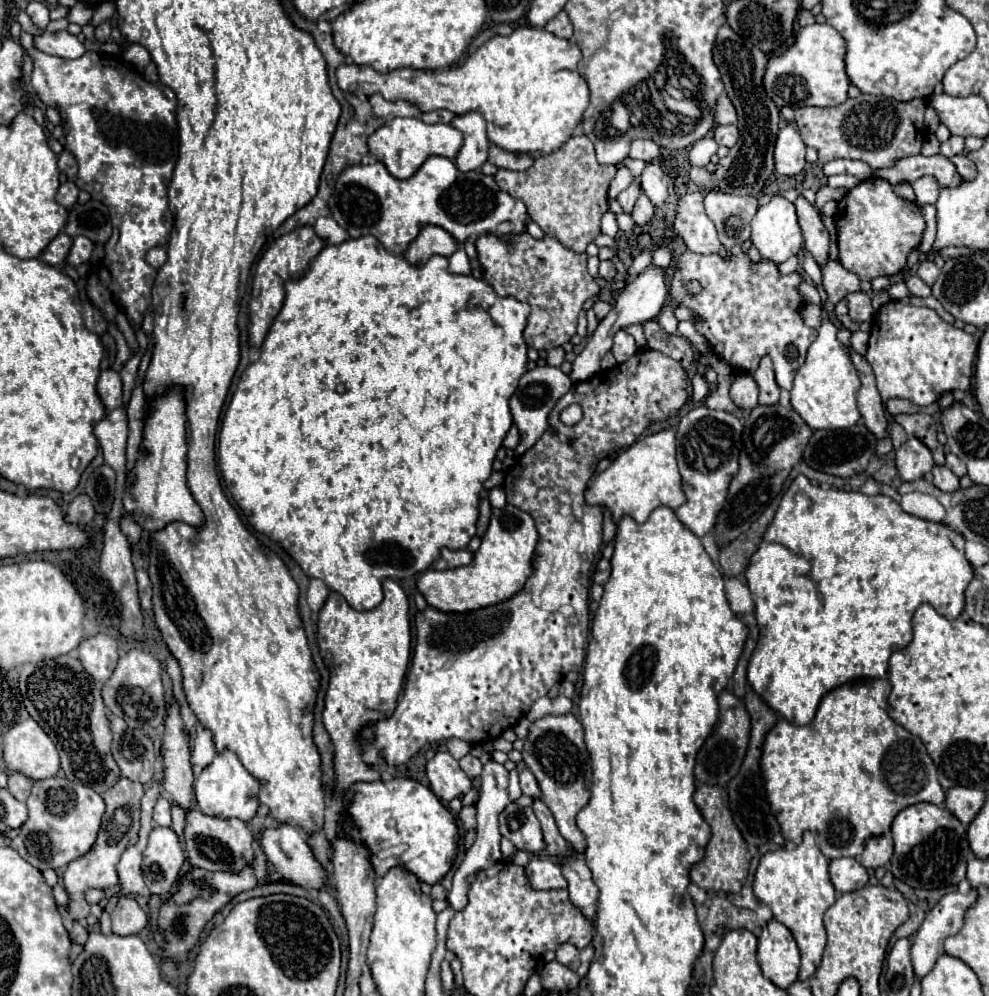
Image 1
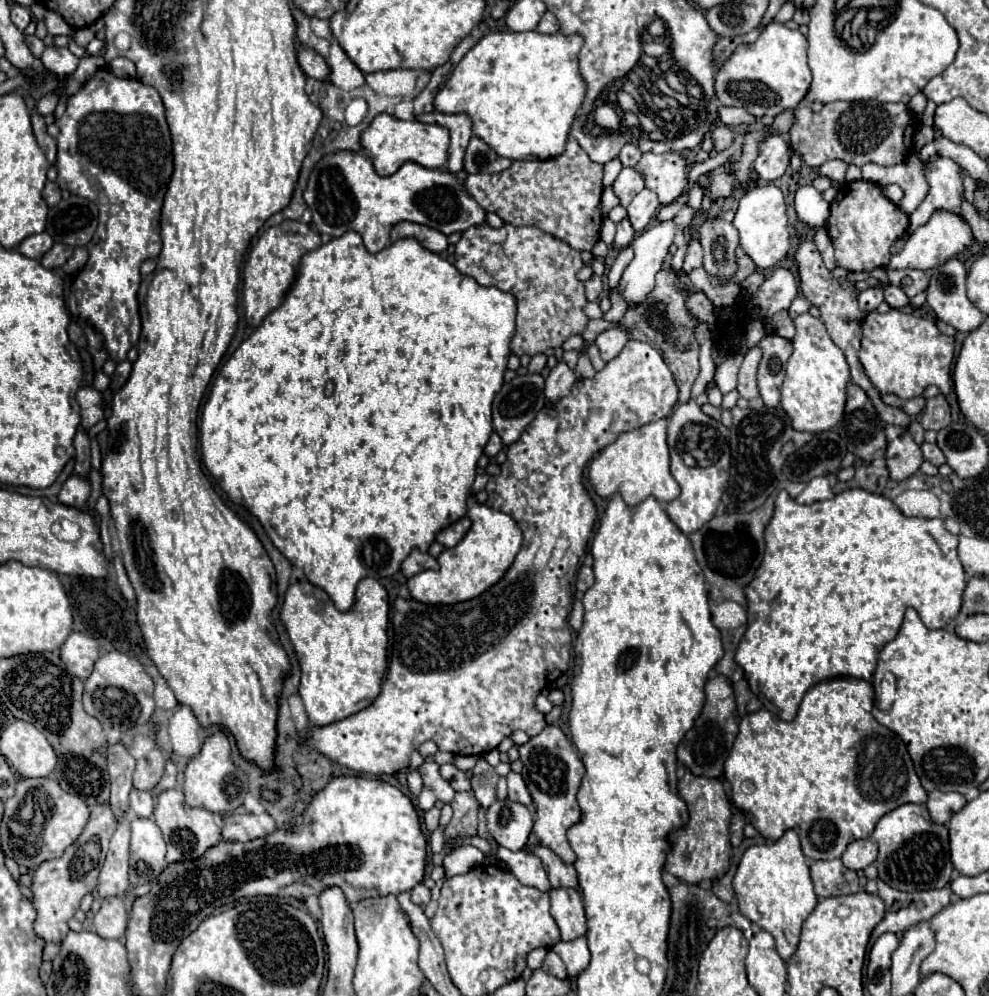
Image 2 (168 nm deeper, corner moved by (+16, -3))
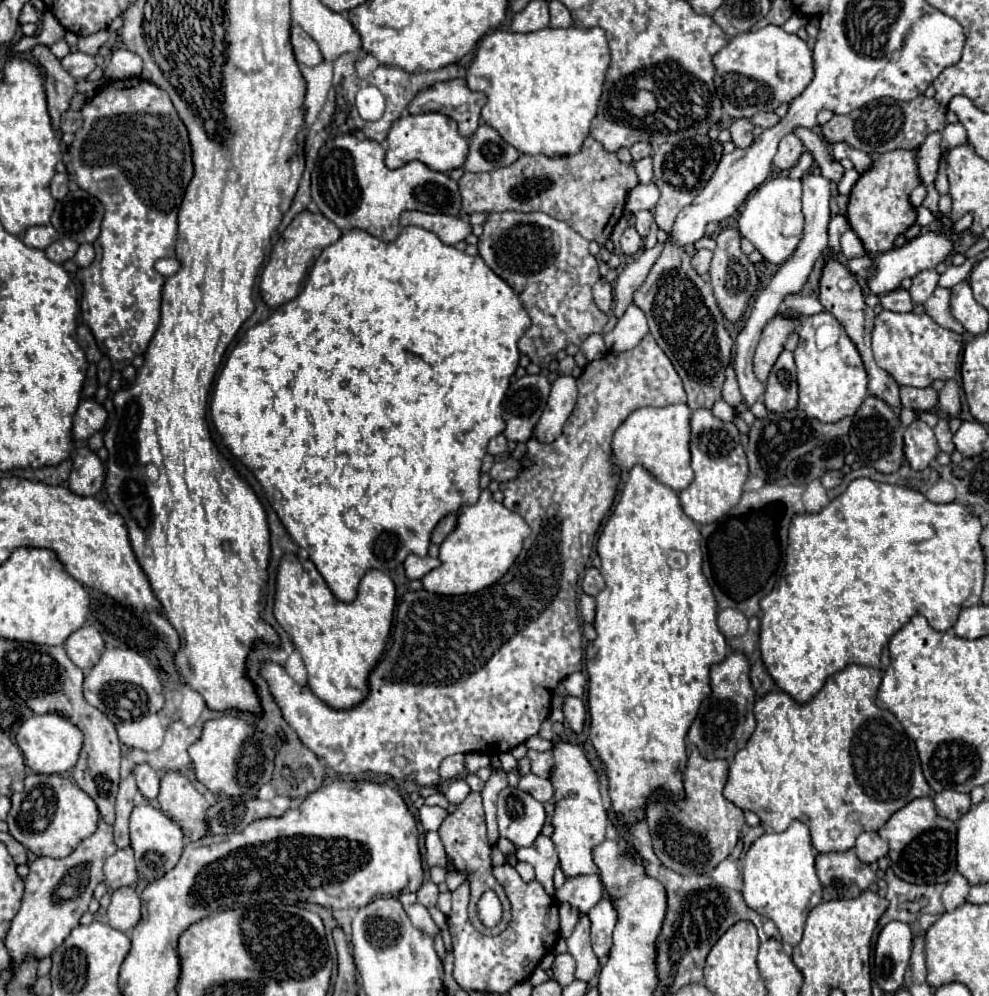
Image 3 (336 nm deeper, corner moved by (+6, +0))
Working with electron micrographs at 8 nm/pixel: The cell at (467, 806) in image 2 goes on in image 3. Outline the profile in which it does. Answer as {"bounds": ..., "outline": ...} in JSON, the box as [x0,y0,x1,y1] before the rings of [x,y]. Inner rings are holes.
{"bounds":[438,792,510,936],"outline":[[[472,792],[462,804],[456,806],[456,810],[452,814],[448,814],[446,818],[448,826],[440,826],[438,834],[440,834],[440,840],[446,848],[446,854],[448,858],[452,860],[452,866],[456,872],[466,872],[468,874],[468,882],[470,882],[470,922],[472,926],[486,934],[486,936],[496,936],[500,934],[508,924],[510,924],[510,902],[502,890],[502,886],[496,882],[494,874],[492,874],[492,856],[490,856],[490,844],[486,840],[486,822],[484,822],[484,810],[482,810],[482,798],[478,792]],[[486,890],[494,890],[502,902],[502,908],[504,908],[504,914],[502,914],[502,920],[498,926],[494,928],[486,928],[480,920],[478,920],[478,912],[476,912],[476,902],[480,900],[480,896],[486,892]]]}

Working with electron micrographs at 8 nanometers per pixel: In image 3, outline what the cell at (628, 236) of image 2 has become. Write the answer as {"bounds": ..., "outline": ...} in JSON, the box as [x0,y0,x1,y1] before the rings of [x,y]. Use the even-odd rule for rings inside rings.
{"bounds":[620,226,642,256],"outline":[[[630,226],[630,228],[622,234],[622,238],[620,238],[620,246],[622,246],[622,252],[624,252],[626,256],[634,256],[634,254],[640,250],[640,246],[642,246],[642,238],[640,238],[640,234]]]}

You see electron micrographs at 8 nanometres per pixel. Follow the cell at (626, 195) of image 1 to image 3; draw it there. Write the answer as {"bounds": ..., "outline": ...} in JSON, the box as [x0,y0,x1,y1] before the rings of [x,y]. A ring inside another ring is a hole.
{"bounds":[636,156,654,184],"outline":[[[652,156],[642,158],[642,160],[636,164],[636,174],[638,174],[638,178],[640,178],[640,184],[652,182],[652,178],[654,178],[654,172],[652,172]]]}

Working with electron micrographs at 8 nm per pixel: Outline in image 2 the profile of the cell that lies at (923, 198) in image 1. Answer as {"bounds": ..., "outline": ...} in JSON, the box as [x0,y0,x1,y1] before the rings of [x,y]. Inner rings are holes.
{"bounds":[862,153,928,215],"outline":[[[912,153],[904,163],[892,165],[892,167],[882,167],[876,163],[866,163],[862,167],[862,179],[872,181],[876,185],[888,185],[896,183],[904,191],[904,197],[900,199],[898,207],[910,215],[926,197],[928,193],[928,183],[922,173],[922,161]]]}

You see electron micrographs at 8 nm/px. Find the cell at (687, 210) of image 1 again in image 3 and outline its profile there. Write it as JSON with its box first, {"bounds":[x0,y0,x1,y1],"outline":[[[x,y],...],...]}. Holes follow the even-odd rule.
{"bounds":[692,250,712,276],"outline":[[[698,250],[694,256],[692,256],[692,268],[704,276],[710,268],[710,260],[712,260],[712,252],[710,250]]]}

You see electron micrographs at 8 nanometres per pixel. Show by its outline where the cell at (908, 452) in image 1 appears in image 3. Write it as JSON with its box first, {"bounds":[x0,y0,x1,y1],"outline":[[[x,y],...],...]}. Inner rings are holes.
{"bounds":[904,420,938,470],"outline":[[[914,420],[904,432],[904,458],[912,470],[924,470],[938,454],[938,444],[934,430],[922,422]]]}

